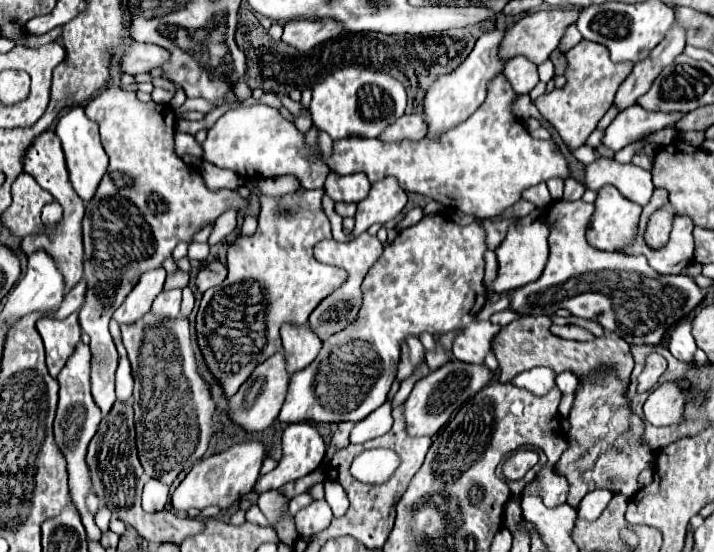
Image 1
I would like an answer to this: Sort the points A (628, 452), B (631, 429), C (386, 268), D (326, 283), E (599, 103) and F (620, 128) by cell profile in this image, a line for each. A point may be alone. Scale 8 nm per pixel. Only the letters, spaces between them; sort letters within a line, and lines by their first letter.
A B
C
D
E
F

